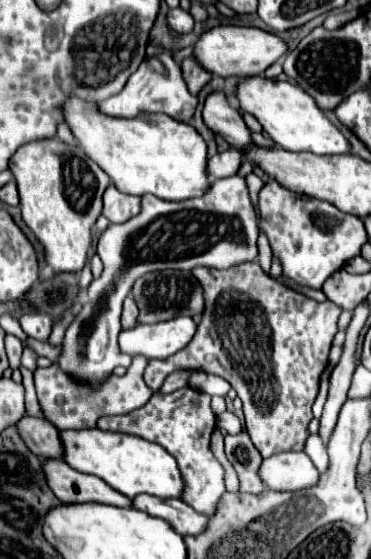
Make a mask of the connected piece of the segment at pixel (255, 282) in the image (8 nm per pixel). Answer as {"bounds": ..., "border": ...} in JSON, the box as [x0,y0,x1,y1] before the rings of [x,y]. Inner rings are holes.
{"bounds":[144,263,342,457],"border":[[[244,263],[240,267],[224,271],[198,267],[192,271],[192,275],[200,281],[206,295],[206,307],[198,331],[194,339],[176,355],[162,361],[148,361],[148,367],[144,371],[146,385],[152,391],[158,391],[168,373],[182,369],[220,375],[242,399],[246,431],[262,457],[270,457],[282,451],[304,451],[306,439],[310,435],[308,423],[312,421],[312,403],[318,395],[320,375],[328,365],[328,353],[332,339],[338,333],[338,317],[342,313],[342,307],[330,301],[318,303],[280,285],[278,281],[270,279],[258,263]]]}

